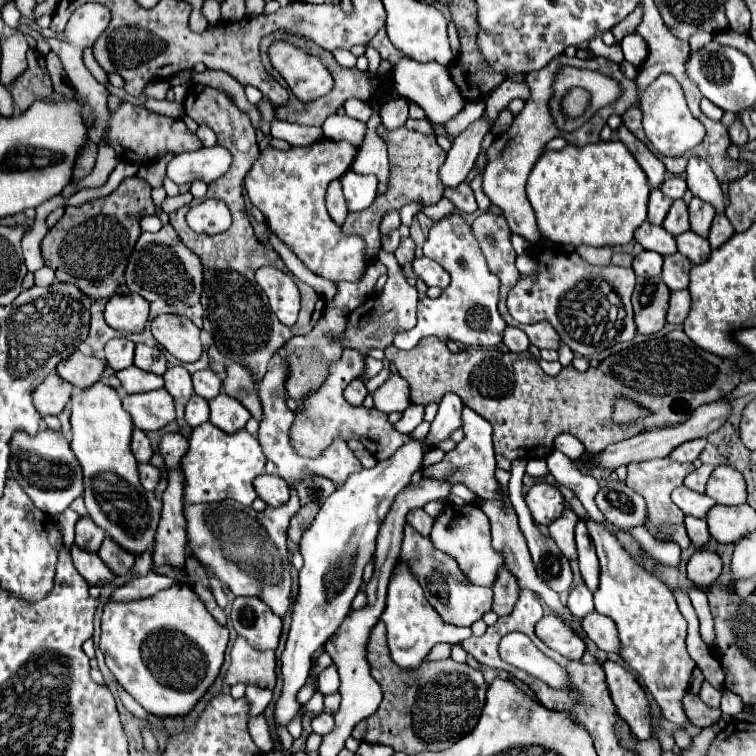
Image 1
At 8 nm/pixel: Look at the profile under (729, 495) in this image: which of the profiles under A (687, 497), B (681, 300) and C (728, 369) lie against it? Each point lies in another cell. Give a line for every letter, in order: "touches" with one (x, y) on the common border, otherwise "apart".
A: touches (710, 497)
B: apart
C: apart

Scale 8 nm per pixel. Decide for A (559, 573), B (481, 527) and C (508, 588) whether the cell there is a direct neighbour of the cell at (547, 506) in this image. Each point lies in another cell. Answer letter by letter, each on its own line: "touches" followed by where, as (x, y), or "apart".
A: touches (529, 510)
B: apart
C: apart

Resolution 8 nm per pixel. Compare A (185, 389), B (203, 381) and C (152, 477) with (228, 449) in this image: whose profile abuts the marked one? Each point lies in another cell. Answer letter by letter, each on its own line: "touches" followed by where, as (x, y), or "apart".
A: apart
B: apart
C: apart

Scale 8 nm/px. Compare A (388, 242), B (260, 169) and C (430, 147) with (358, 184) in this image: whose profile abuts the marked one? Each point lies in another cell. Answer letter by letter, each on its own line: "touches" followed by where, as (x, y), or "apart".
A: apart
B: touches (344, 172)
C: touches (366, 208)

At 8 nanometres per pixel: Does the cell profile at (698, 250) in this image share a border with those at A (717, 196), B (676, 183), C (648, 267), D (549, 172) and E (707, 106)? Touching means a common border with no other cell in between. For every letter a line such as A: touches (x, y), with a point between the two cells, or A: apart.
A: apart
B: apart
C: apart
D: apart
E: apart

